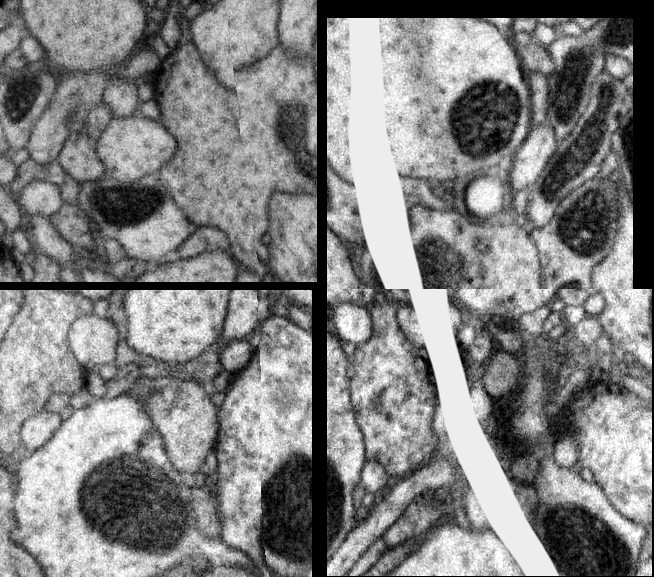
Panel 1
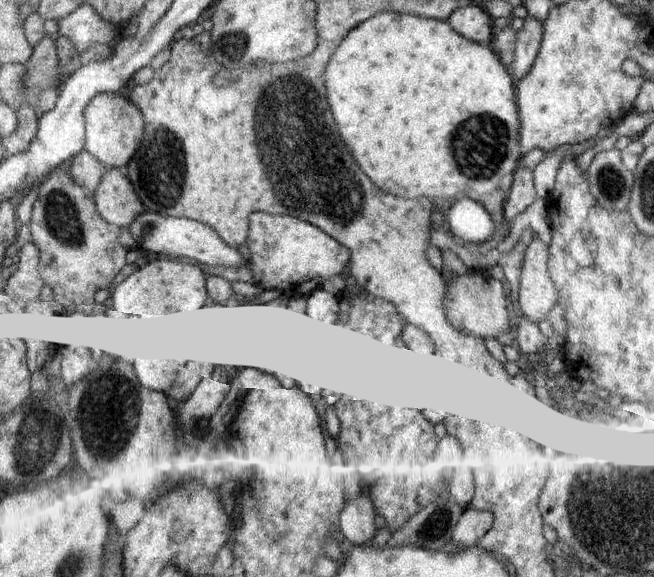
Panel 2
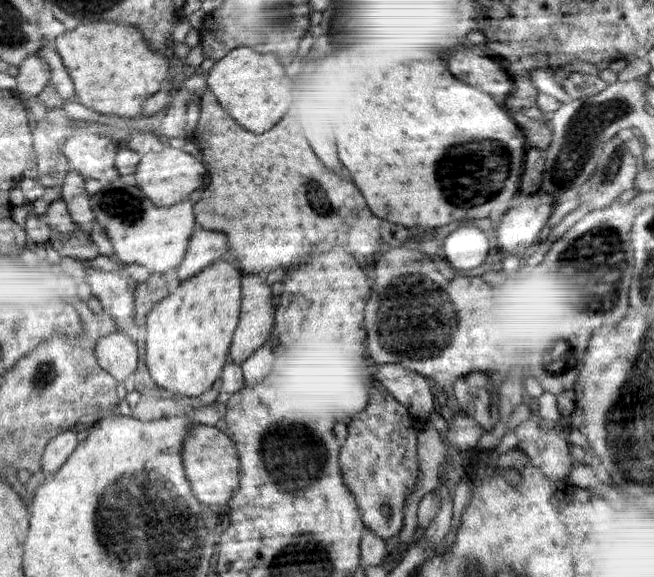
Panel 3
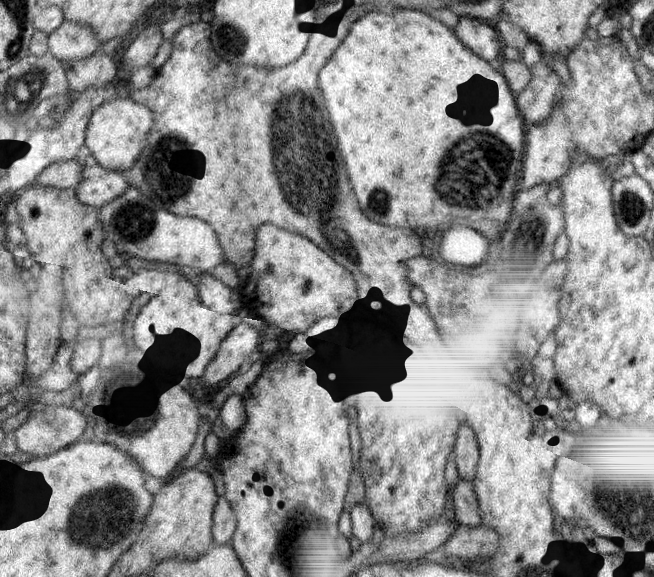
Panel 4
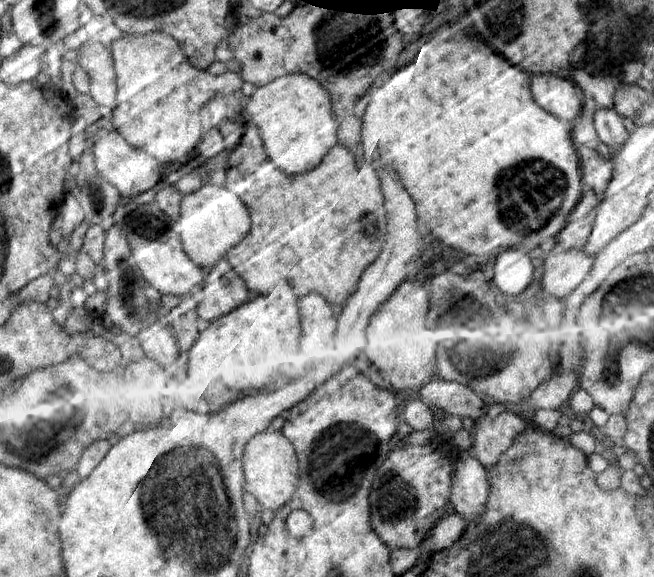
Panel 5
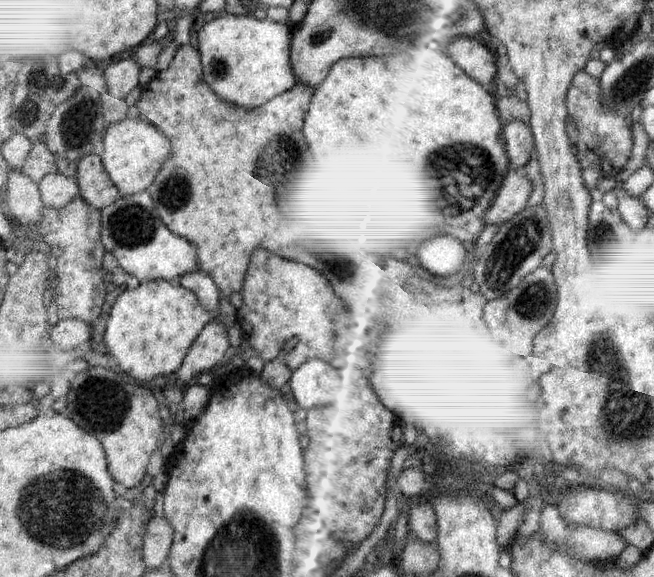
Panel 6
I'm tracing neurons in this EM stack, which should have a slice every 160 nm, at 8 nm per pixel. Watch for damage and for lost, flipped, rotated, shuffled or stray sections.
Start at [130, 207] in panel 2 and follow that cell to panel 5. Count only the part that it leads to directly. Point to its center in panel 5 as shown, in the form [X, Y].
[132, 171]

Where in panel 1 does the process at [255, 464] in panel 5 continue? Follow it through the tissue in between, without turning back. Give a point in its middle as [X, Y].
[183, 413]

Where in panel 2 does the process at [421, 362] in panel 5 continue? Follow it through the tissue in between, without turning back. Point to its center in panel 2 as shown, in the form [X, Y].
[290, 256]

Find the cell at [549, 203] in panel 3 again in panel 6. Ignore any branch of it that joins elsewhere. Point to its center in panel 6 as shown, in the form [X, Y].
[513, 199]

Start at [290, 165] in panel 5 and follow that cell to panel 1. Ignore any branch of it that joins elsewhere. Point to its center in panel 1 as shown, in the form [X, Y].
[239, 15]

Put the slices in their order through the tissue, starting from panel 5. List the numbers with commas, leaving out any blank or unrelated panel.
5, 3, 1, 6, 4, 2

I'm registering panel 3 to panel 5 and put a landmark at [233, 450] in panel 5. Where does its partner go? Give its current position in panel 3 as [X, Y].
[192, 461]

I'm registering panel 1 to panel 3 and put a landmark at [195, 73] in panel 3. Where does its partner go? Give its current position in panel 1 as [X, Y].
[170, 40]

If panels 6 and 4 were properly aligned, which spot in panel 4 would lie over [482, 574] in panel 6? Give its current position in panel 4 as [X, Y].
[544, 572]

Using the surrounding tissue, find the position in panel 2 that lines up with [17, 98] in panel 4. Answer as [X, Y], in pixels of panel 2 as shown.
[23, 96]

